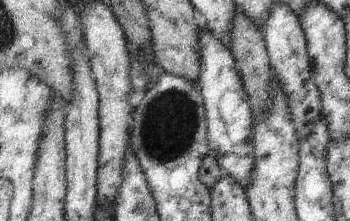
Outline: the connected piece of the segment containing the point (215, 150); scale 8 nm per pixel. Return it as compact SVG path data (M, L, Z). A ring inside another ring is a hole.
M208 30L199 32L199 55L202 55L202 67L196 79L205 100L206 127L209 137L209 155L222 167L226 176L237 180L242 188L250 183L253 169L253 143L251 126L253 117L248 105L248 96L244 91L240 75L229 48L218 41Z

